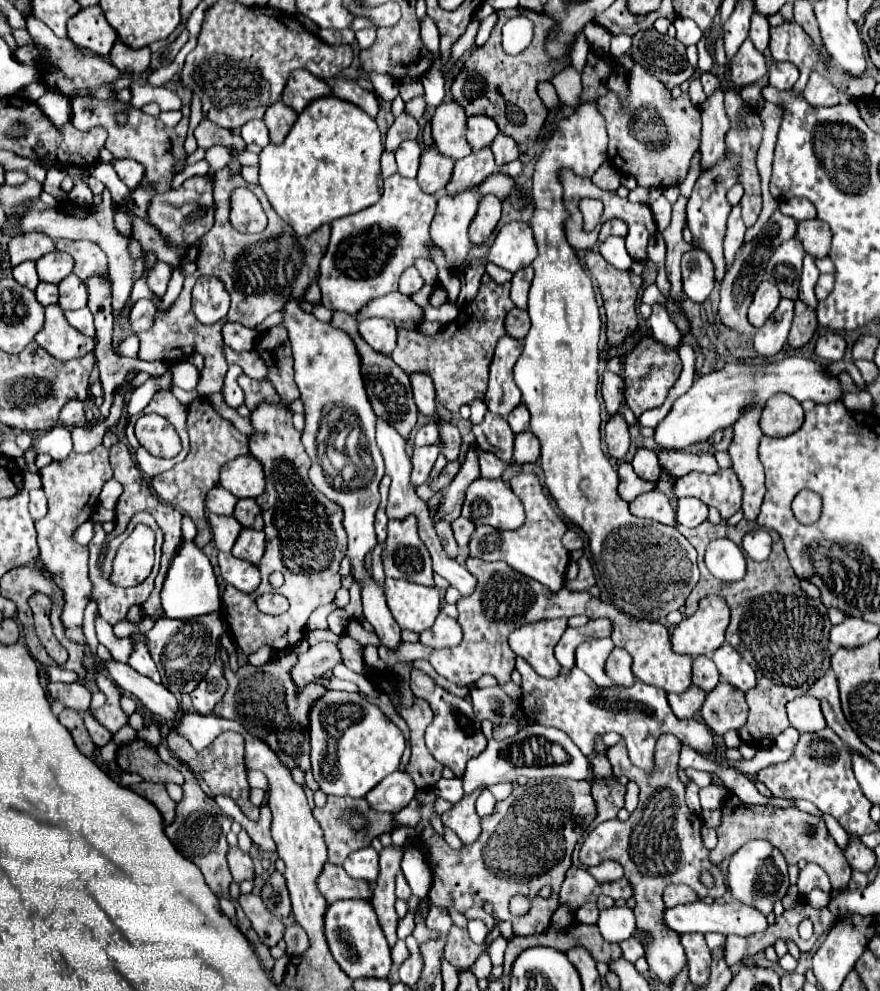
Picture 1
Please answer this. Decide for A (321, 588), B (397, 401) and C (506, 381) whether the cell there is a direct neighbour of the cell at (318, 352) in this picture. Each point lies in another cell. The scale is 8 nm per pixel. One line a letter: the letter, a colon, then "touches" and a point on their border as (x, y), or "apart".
A: touches (323, 493)
B: touches (360, 366)
C: apart

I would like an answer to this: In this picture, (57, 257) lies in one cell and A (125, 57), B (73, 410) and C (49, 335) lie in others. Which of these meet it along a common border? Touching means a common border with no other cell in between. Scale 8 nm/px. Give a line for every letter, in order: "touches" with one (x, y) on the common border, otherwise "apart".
A: apart
B: apart
C: apart

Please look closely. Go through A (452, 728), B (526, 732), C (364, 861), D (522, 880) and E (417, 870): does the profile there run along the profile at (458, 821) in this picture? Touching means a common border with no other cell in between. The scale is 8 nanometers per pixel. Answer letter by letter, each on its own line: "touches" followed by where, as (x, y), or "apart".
A: apart
B: touches (473, 791)
C: apart
D: touches (478, 836)
E: apart

